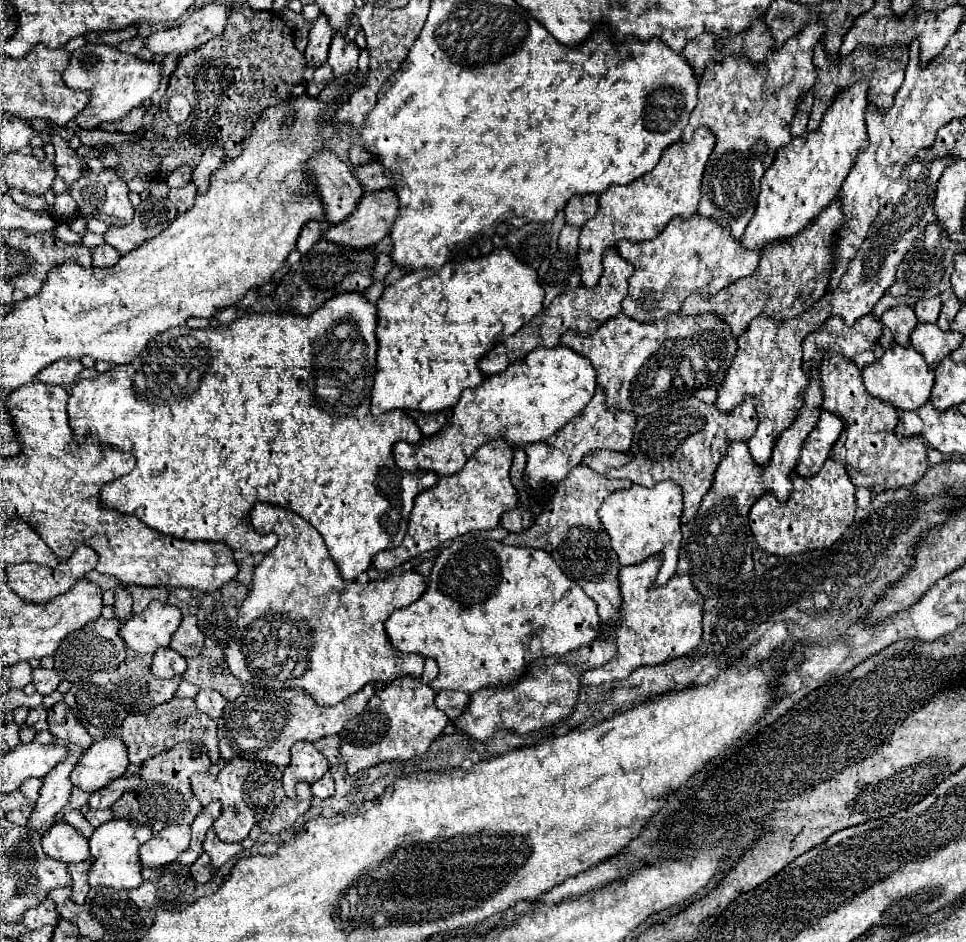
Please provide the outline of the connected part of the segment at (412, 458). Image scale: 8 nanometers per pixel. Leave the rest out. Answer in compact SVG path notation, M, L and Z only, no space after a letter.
M563 345L533 349L523 361L515 361L503 373L485 377L479 387L465 389L453 407L449 423L439 433L413 445L413 453L407 453L407 443L395 443L393 459L403 471L423 469L435 475L455 475L475 449L487 441L503 439L511 447L545 441L587 405L595 387L595 369L585 357Z

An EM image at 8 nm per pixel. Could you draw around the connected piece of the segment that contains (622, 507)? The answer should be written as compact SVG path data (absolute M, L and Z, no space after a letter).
M661 481L653 489L633 485L627 491L611 493L603 501L599 509L599 521L611 537L611 547L617 553L621 565L637 565L651 555L663 555L661 569L653 581L653 587L661 587L675 575L677 569L677 555L681 545L681 509L683 495L679 485L673 481Z

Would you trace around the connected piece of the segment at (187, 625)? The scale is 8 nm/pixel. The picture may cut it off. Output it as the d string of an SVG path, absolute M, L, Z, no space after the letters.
M186 616L182 619L179 629L171 637L169 647L187 659L199 655L203 647L203 633L201 633L196 617Z

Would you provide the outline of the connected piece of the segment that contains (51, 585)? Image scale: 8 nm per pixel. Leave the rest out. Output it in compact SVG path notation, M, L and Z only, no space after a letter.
M81 545L75 549L75 553L64 562L60 562L56 569L49 569L43 565L35 565L35 563L21 563L21 565L9 565L7 567L7 579L9 579L9 587L25 601L35 601L35 603L47 603L53 597L57 597L59 593L69 591L75 581L83 579L85 573L89 573L91 569L95 569L97 565L97 553L87 547Z

